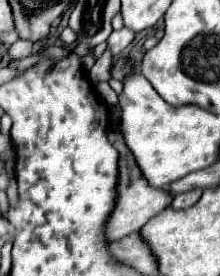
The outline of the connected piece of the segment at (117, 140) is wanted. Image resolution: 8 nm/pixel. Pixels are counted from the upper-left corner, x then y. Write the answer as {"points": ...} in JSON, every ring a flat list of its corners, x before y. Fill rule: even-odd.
{"points":[[111,130,107,134,107,138,119,152,119,178,117,178,117,202,115,202,115,208,111,210,107,222,105,222,103,234,105,234,107,242,115,242,123,236,137,232,139,226,143,226,147,220,151,220,155,214,159,214,159,210,167,208,173,196,167,194,165,190,155,190,155,188,147,186,147,182,143,182,143,176,139,174,139,168,135,166,131,152,127,150,127,146,123,146,123,136,119,134,119,130]]}

